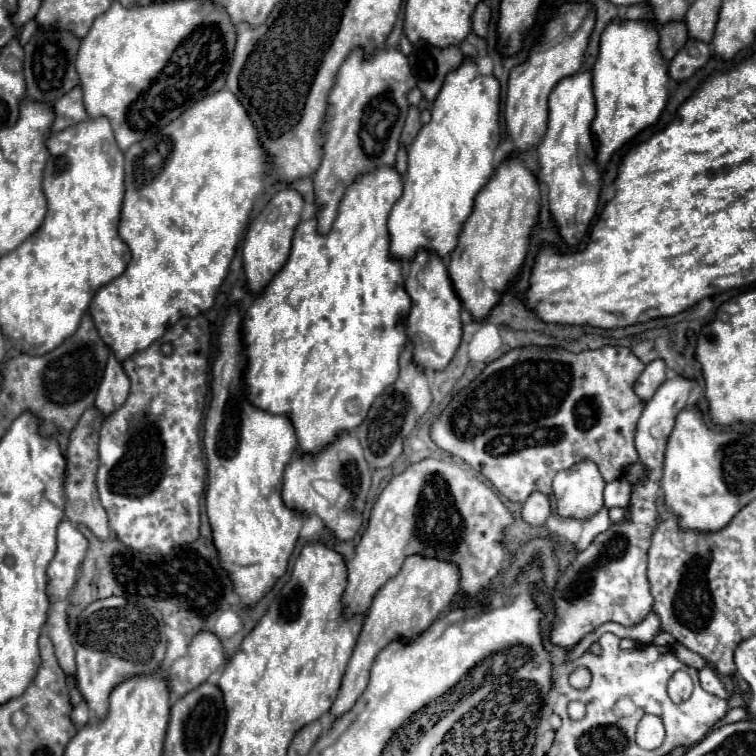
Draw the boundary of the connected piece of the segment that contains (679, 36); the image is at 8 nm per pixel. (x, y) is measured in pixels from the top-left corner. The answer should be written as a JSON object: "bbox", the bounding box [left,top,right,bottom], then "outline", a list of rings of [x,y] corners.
{"bbox":[659,21,687,63],"outline":[[[683,21],[667,23],[659,29],[659,51],[665,63],[669,63],[675,57],[675,53],[685,47],[685,43],[687,43],[687,29]]]}

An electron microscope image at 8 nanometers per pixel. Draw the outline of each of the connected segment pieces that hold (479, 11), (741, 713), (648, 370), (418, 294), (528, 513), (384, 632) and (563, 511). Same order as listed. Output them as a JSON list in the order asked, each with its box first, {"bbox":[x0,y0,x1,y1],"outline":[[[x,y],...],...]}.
[{"bbox":[471,3,491,37],"outline":[[[479,3],[473,17],[471,17],[471,23],[473,23],[473,33],[477,33],[479,37],[485,37],[487,33],[487,23],[491,19],[491,11],[485,3]]]},{"bbox":[711,709,745,729],"outline":[[[731,709],[731,711],[727,711],[711,729],[719,729],[721,725],[725,725],[725,723],[735,723],[735,721],[743,721],[745,719],[745,709]]]},{"bbox":[635,359,667,401],"outline":[[[657,359],[653,363],[649,363],[645,367],[645,371],[641,373],[641,377],[637,379],[635,383],[635,393],[647,401],[653,397],[653,393],[661,387],[661,383],[667,379],[667,367],[665,367],[665,361]]]},{"bbox":[403,251,461,371],"outline":[[[419,251],[417,257],[409,263],[405,277],[405,291],[411,297],[411,309],[403,319],[405,331],[409,337],[427,335],[431,341],[429,349],[421,349],[421,343],[415,343],[413,363],[423,371],[443,371],[453,359],[459,341],[461,341],[461,303],[451,287],[449,275],[445,271],[445,261],[435,253]]]},{"bbox":[521,491,551,525],"outline":[[[535,491],[535,493],[531,493],[531,495],[527,497],[527,501],[523,503],[523,513],[521,513],[521,515],[523,515],[523,519],[525,519],[529,525],[543,525],[543,523],[547,521],[549,513],[551,513],[549,499],[547,499],[543,493]]]},{"bbox":[329,557,459,719],"outline":[[[407,557],[405,559],[401,571],[395,577],[391,577],[373,597],[373,603],[363,619],[363,627],[361,627],[357,645],[355,645],[355,651],[351,655],[351,661],[345,669],[339,695],[329,711],[333,715],[333,719],[343,717],[361,697],[361,693],[365,691],[365,687],[369,683],[369,671],[371,671],[371,665],[373,665],[377,653],[381,649],[385,649],[391,641],[401,641],[401,643],[415,641],[453,603],[457,589],[459,589],[459,577],[457,577],[455,565],[449,565],[445,561],[425,559],[425,557]]]},{"bbox":[553,461,605,521],"outline":[[[581,461],[557,473],[553,479],[557,513],[579,521],[591,519],[603,507],[603,489],[605,481],[593,461]]]}]

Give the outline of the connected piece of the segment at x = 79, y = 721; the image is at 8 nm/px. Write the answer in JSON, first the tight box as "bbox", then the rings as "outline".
{"bbox":[71,701,91,727],"outline":[[[81,701],[81,703],[73,709],[71,719],[73,719],[73,723],[75,723],[77,727],[83,727],[83,725],[87,725],[87,723],[91,721],[91,713],[89,713],[89,707],[85,705],[85,701]]]}

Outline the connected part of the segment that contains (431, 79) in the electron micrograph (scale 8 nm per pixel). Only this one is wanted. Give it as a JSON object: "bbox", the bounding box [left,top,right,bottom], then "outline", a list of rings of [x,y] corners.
{"bbox":[409,43,463,103],"outline":[[[427,43],[413,45],[413,53],[415,55],[409,55],[409,65],[417,79],[417,87],[421,89],[425,99],[433,103],[443,87],[447,73],[459,69],[463,53],[459,47],[439,49]]]}

